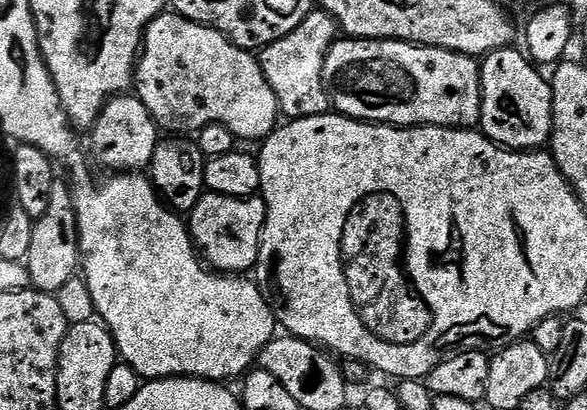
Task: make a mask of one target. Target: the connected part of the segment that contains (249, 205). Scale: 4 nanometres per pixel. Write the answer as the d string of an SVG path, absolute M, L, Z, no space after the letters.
M205 193L193 211L188 212L189 233L193 236L193 244L206 264L218 273L249 273L256 268L257 259L261 255L261 234L265 228L265 200L260 197L252 199L236 199L226 195Z

